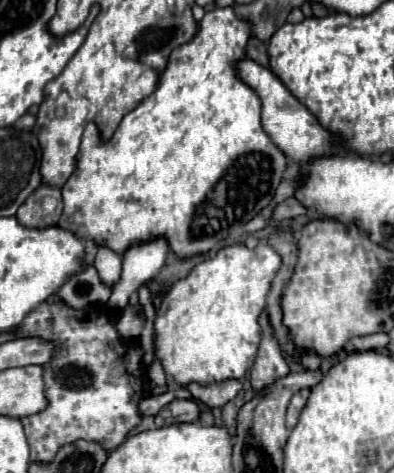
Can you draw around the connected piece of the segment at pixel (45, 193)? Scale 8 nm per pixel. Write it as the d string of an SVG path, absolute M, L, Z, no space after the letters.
M42 184L18 210L16 218L28 228L44 228L58 222L62 214L62 192L60 188Z

